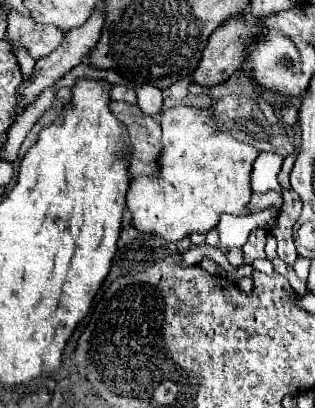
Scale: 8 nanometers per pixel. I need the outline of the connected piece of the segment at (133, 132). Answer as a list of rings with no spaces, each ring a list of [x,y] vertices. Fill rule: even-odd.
[[[109,102],[111,114],[127,128],[129,134],[129,176],[155,174],[155,160],[161,154],[161,126],[159,120],[147,116],[139,106],[127,102]]]

